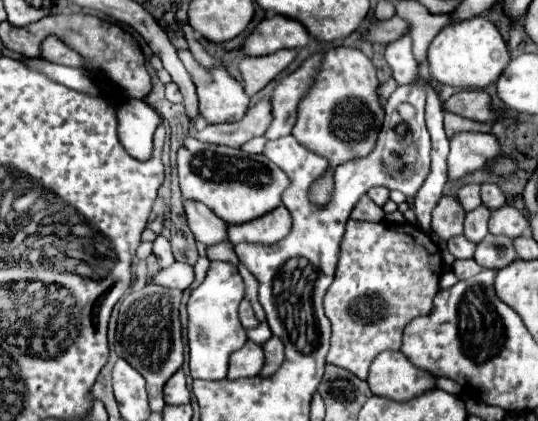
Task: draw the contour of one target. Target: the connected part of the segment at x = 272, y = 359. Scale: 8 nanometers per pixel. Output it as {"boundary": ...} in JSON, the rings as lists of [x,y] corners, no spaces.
{"boundary":[[[272,336],[262,348],[264,348],[264,354],[266,354],[266,364],[264,364],[262,372],[260,372],[260,376],[270,376],[284,362],[284,344],[282,344],[282,340],[278,336]]]}

